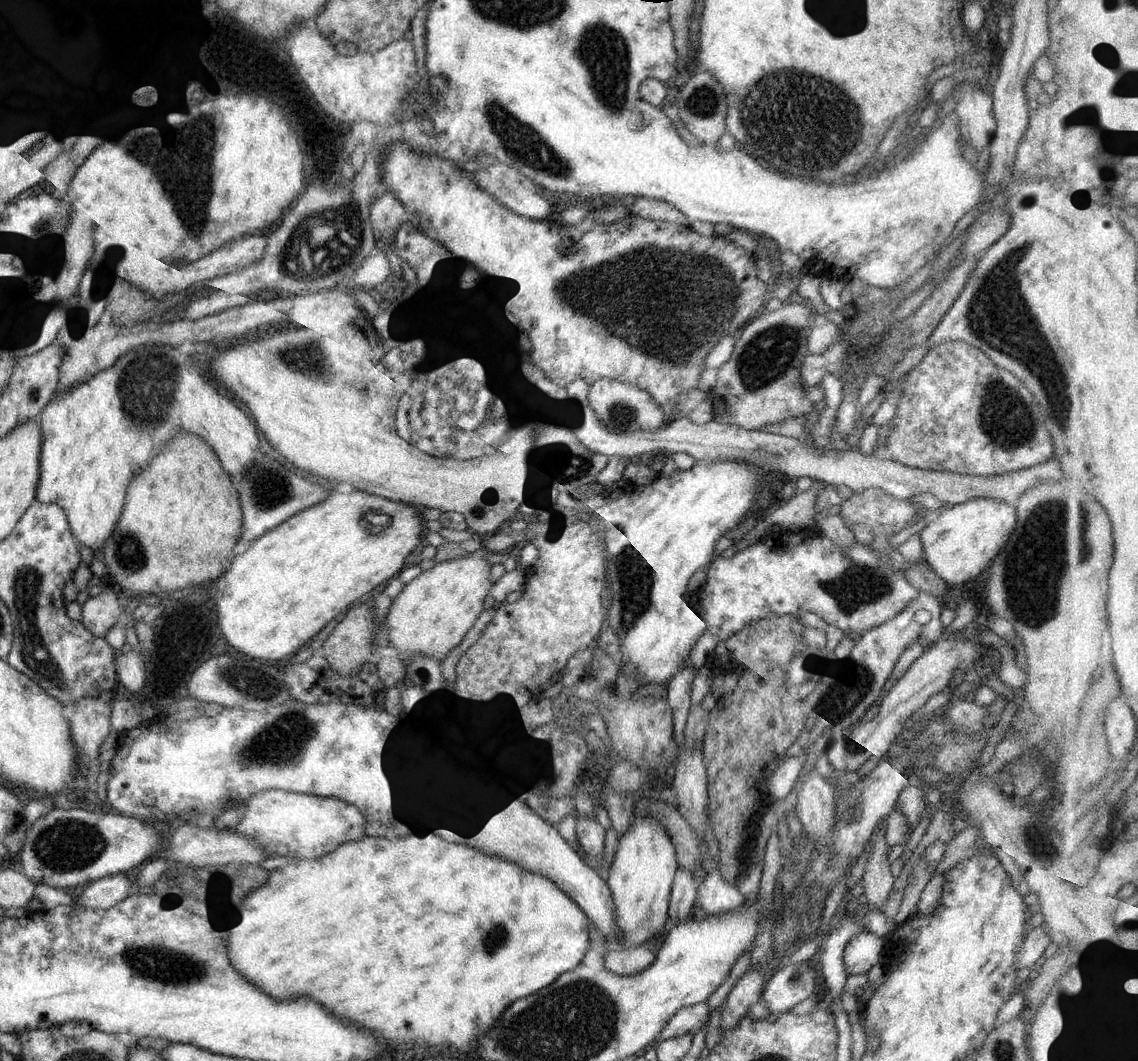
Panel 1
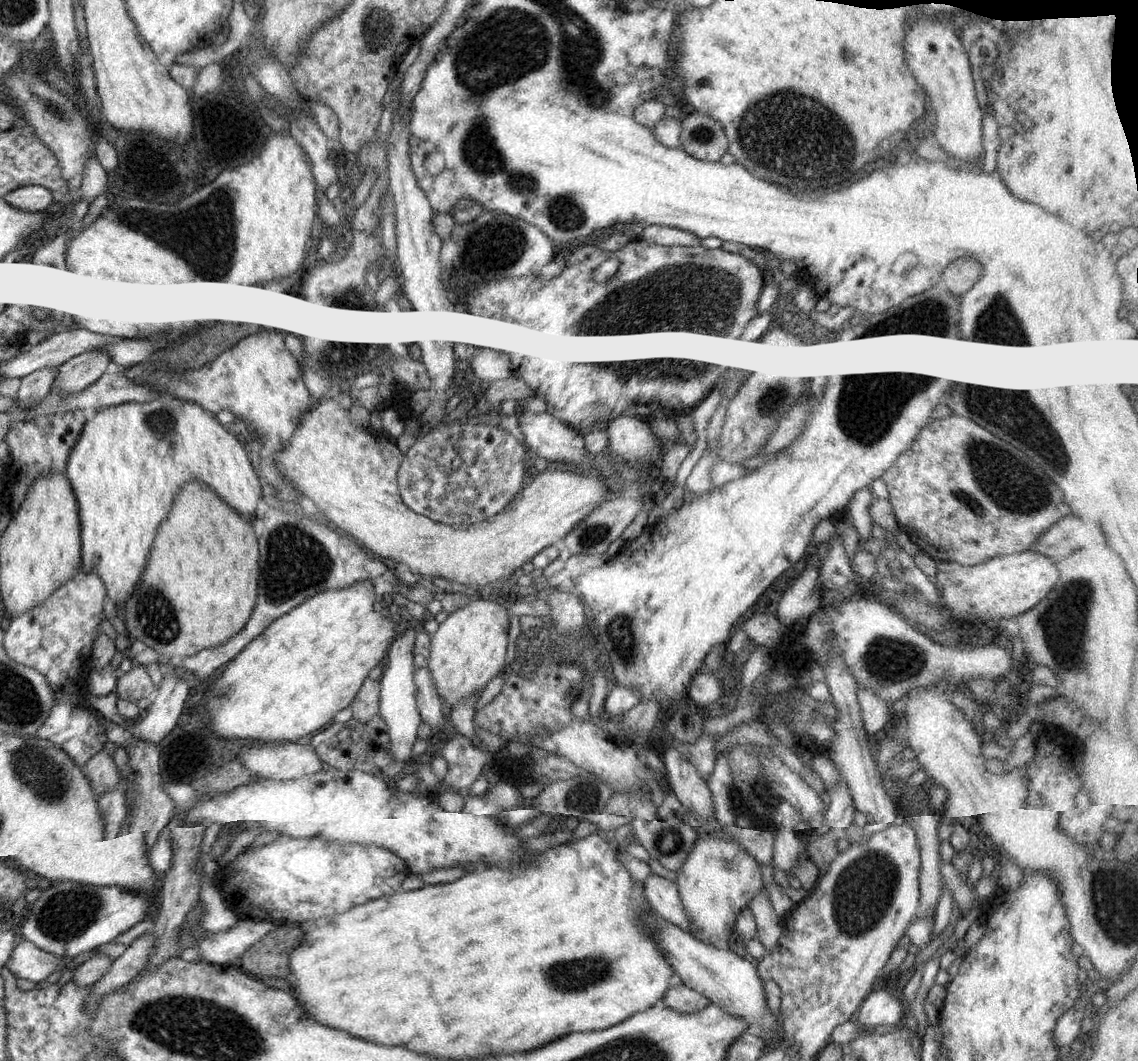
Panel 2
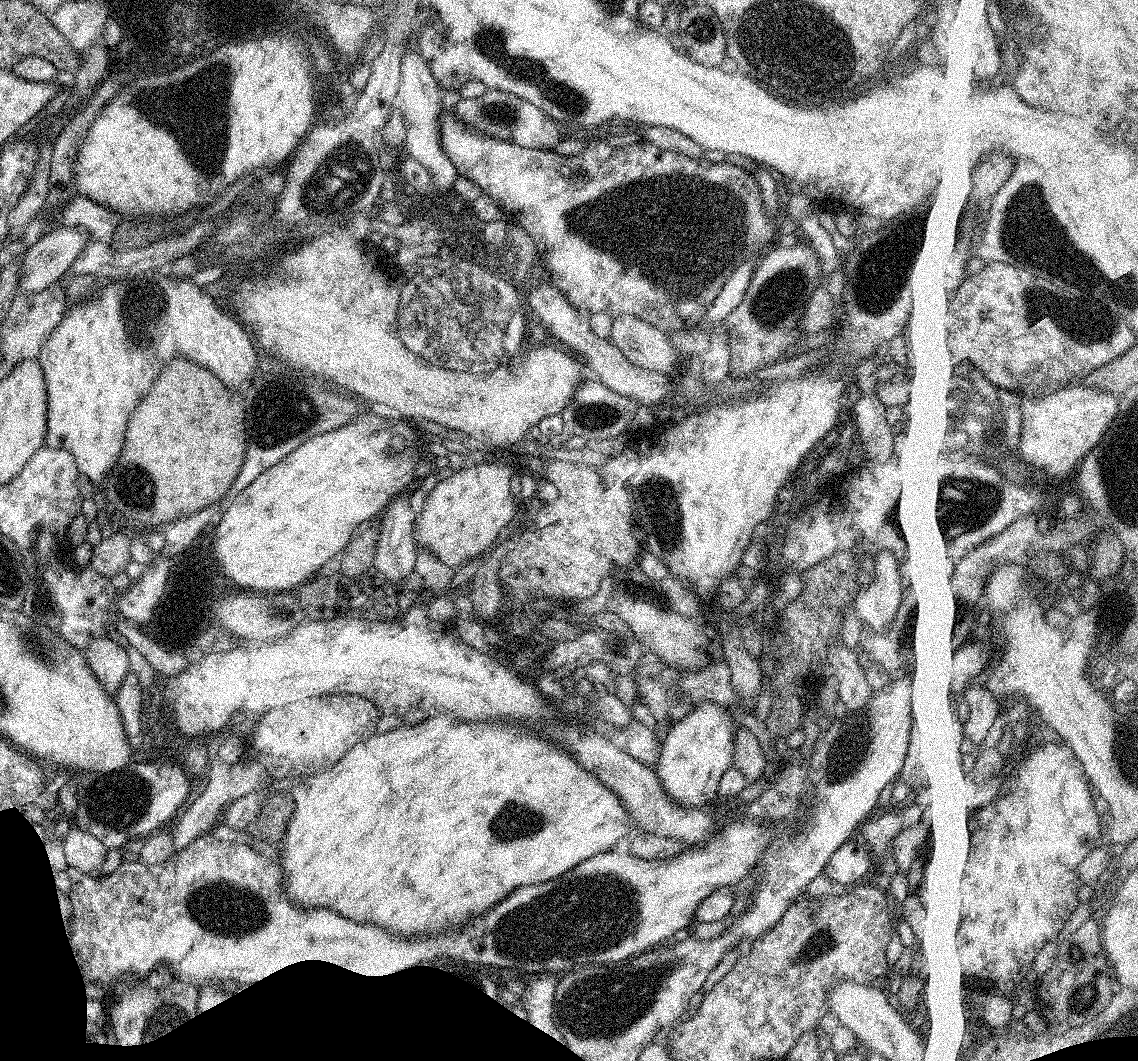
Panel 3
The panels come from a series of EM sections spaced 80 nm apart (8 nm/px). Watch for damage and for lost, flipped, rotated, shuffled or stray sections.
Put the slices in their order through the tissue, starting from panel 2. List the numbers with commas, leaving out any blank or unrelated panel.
2, 3, 1

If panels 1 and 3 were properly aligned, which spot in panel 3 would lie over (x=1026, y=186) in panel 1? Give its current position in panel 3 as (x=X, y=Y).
(x=1038, y=126)

